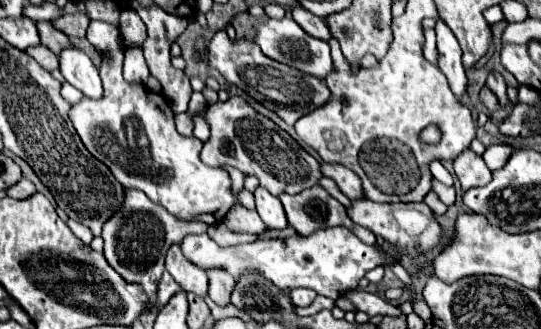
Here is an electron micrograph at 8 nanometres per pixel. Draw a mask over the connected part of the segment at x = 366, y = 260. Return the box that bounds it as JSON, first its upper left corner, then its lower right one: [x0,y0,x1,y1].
[182,226,400,300]

